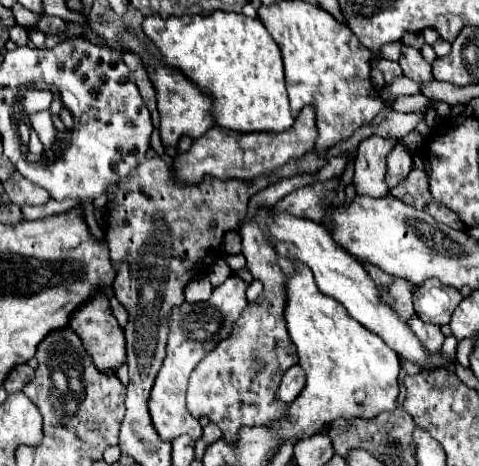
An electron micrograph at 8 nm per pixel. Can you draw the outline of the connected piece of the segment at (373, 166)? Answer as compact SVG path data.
M372 134L370 138L360 142L356 154L356 172L354 172L354 184L358 194L374 198L388 194L388 186L384 182L386 156L396 144L398 144L396 138L384 138L378 134Z

